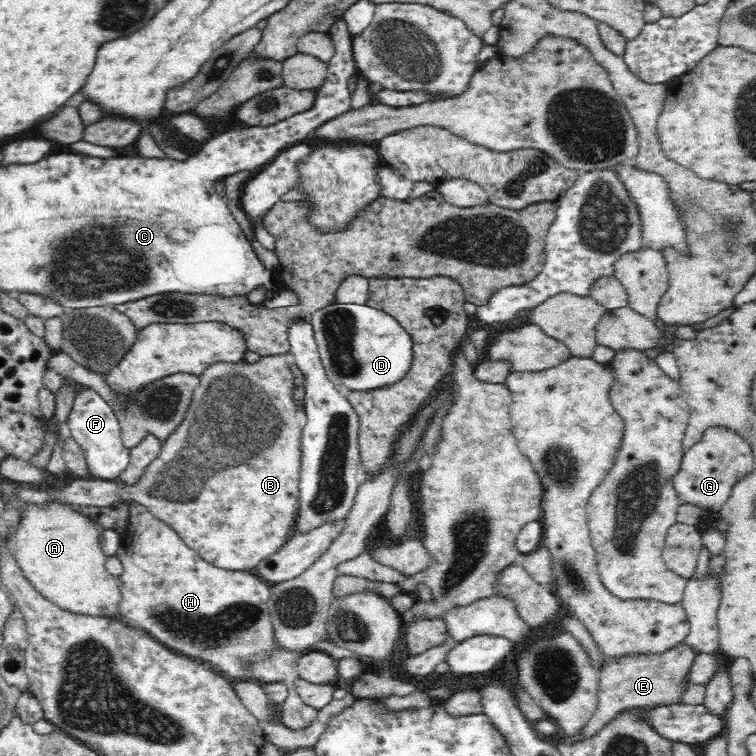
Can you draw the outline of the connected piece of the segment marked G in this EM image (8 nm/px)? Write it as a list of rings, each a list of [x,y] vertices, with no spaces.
[[[708,427],[701,439],[685,450],[680,468],[670,479],[673,490],[682,503],[696,505],[708,512],[717,512],[731,497],[732,489],[754,470],[752,445],[726,427]]]

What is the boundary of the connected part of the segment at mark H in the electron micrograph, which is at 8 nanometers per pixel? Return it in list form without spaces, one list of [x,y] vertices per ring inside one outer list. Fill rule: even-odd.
[[[130,505],[128,528],[124,532],[121,534],[121,547],[116,555],[123,566],[123,573],[117,576],[121,592],[118,612],[126,618],[126,624],[144,629],[165,647],[179,650],[183,655],[195,660],[206,660],[214,664],[216,672],[232,681],[284,683],[292,699],[282,704],[281,728],[298,731],[311,726],[316,721],[319,710],[307,706],[302,700],[295,699],[296,690],[293,685],[293,679],[298,676],[297,659],[308,650],[290,652],[275,644],[273,624],[267,605],[271,597],[272,583],[263,580],[254,571],[224,570],[206,562],[179,537],[174,529],[158,521],[142,505]]]

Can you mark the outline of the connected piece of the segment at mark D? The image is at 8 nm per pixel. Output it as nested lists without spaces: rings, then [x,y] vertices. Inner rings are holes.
[[[334,303],[318,310],[311,320],[319,355],[330,383],[347,392],[376,392],[391,388],[408,375],[412,366],[412,337],[390,314],[366,305]]]

